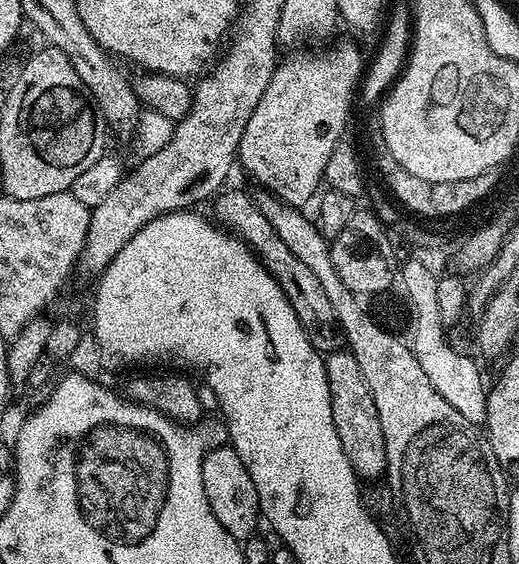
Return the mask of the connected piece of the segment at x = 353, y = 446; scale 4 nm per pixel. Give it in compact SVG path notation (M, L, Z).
M339 348L329 353L324 358L324 368L326 370L326 380L330 384L330 408L332 409L332 415L334 416L334 428L338 432L338 440L342 440L342 452L346 452L346 460L350 460L350 464L354 468L357 479L365 480L364 478L372 478L368 480L376 480L376 478L387 471L388 465L386 464L386 444L384 443L384 437L382 436L382 420L378 420L378 408L374 408L374 396L370 396L370 388L366 388L366 380L362 376L362 368L358 368L358 360L354 360L354 356L347 349Z

